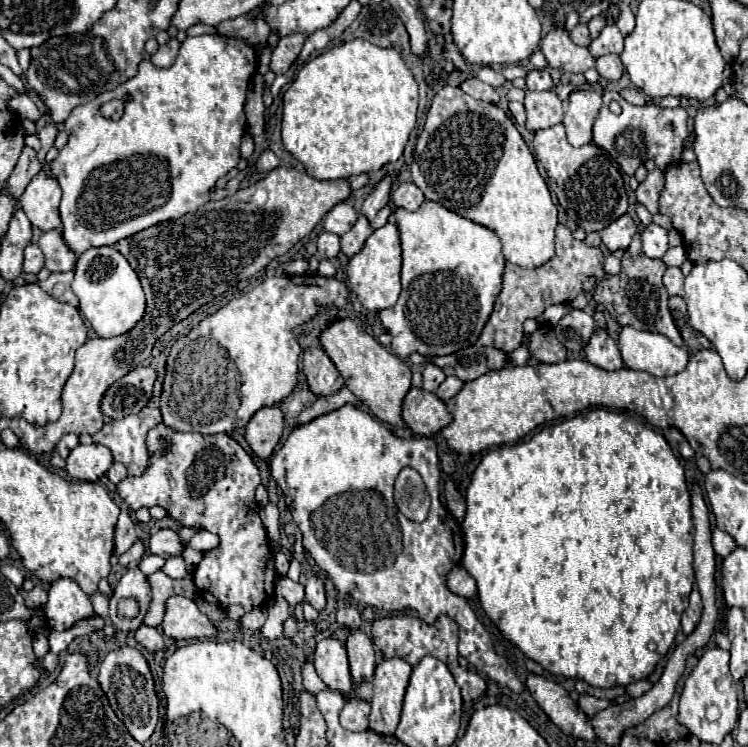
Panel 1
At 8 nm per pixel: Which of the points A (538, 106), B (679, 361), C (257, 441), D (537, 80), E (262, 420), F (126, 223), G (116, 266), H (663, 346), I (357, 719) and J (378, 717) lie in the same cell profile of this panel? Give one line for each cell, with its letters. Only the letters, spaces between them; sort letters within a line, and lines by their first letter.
A
B H
C E
D
F
G
I
J

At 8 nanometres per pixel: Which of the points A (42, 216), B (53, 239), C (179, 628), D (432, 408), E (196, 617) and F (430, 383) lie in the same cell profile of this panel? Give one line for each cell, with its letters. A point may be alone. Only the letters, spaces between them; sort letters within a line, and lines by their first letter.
A
B
C E
D
F

